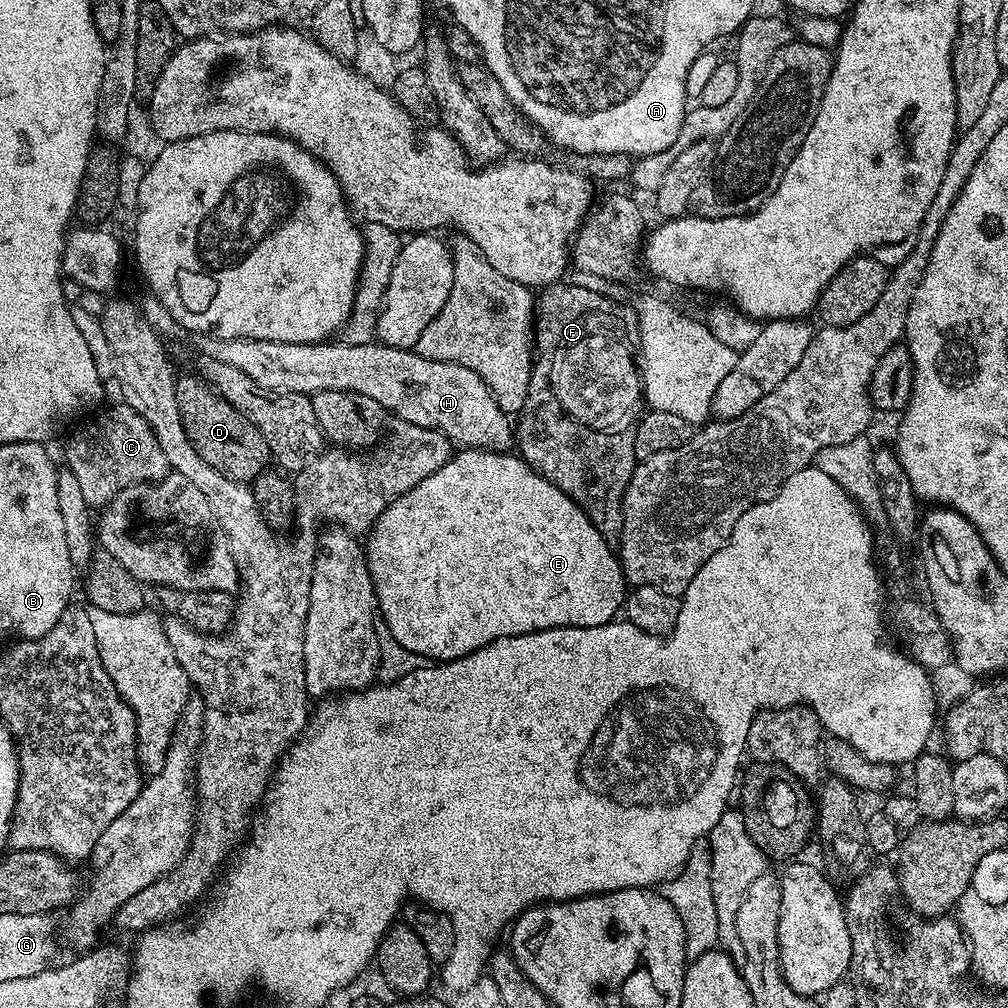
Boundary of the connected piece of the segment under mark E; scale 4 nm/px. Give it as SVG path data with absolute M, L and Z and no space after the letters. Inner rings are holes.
M482 448L457 451L437 472L430 474L430 478L422 478L418 486L386 506L384 513L372 525L372 531L367 533L366 555L376 591L378 616L383 627L384 624L388 627L385 628L387 635L428 662L461 660L466 654L507 636L530 634L547 628L589 628L611 624L617 619L626 599L624 570L613 545L605 542L602 534L594 530L590 518L586 518L584 511L569 496L562 494L558 486L546 482L546 478L539 476L523 458L507 451L485 451Z

